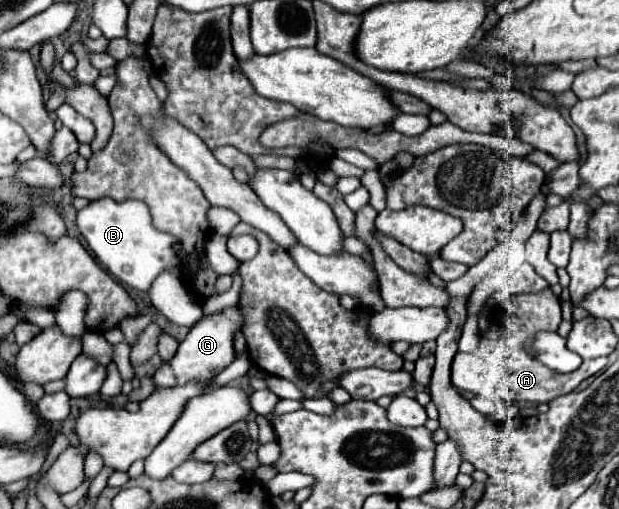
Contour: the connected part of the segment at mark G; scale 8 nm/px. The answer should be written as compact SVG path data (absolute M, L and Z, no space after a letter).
M230 307L224 313L200 319L198 325L194 325L190 329L190 333L186 335L186 339L180 343L176 355L156 369L154 387L156 389L162 389L162 387L166 389L166 387L186 385L190 381L208 383L214 375L218 375L220 371L224 371L236 359L232 341L234 341L234 333L240 327L242 327L242 315L240 315L238 307Z

